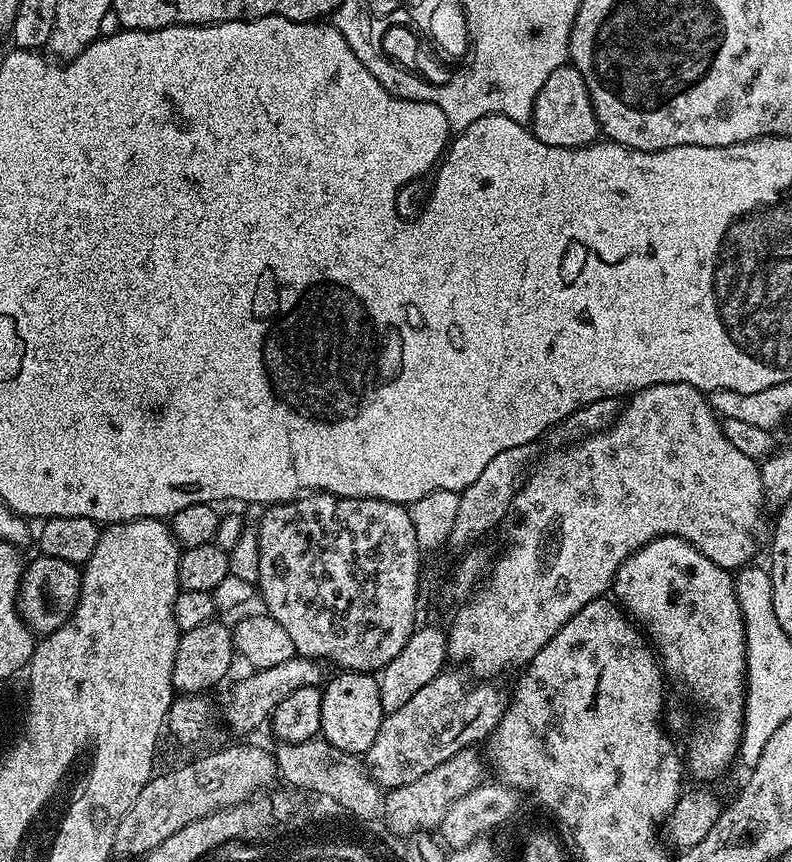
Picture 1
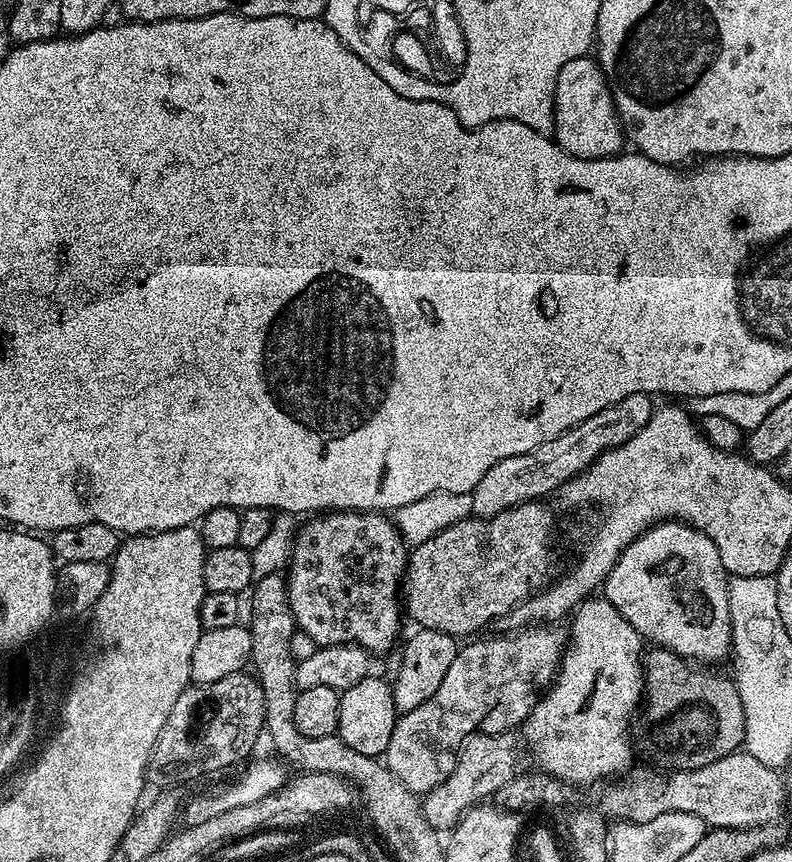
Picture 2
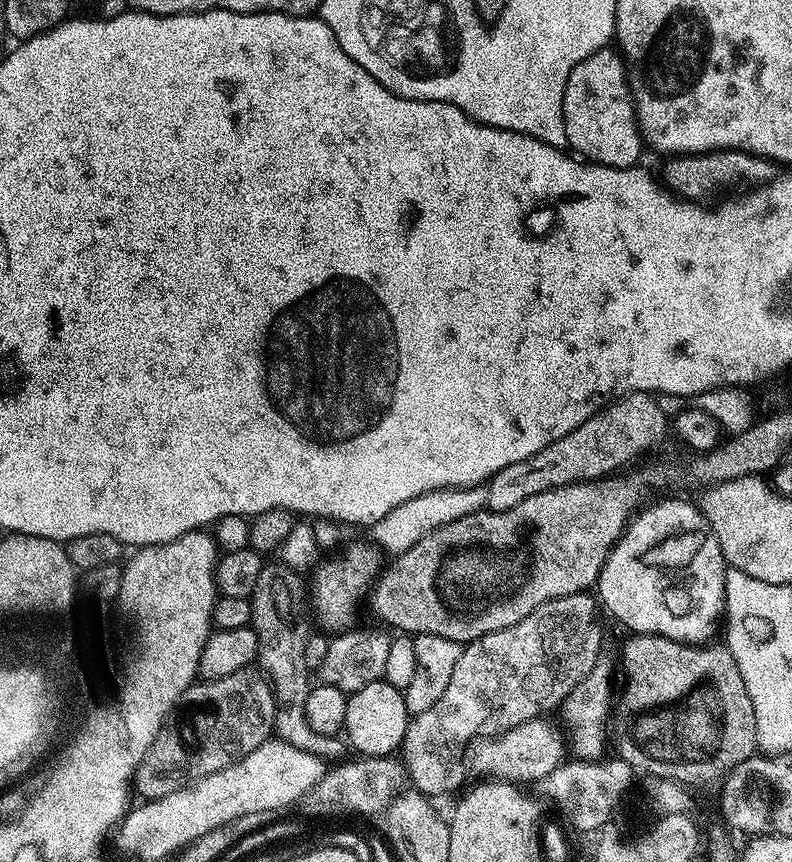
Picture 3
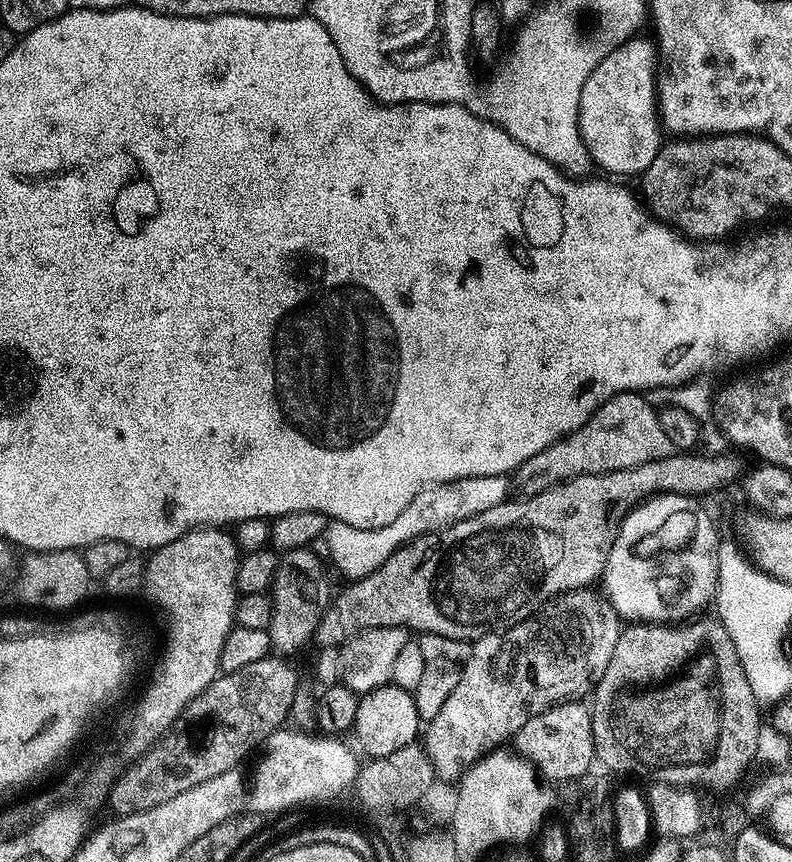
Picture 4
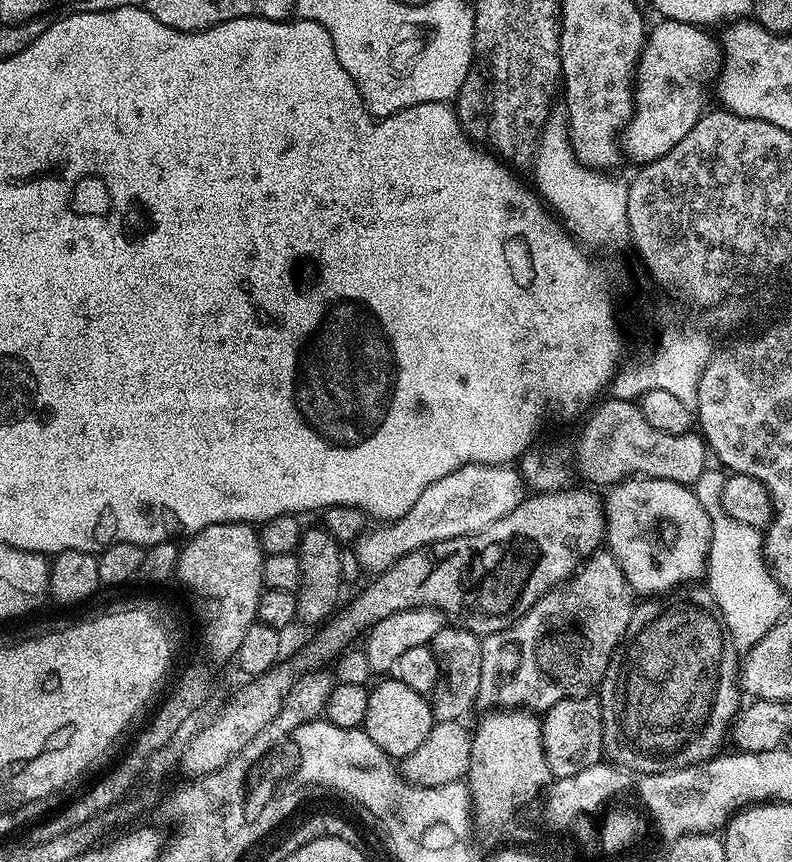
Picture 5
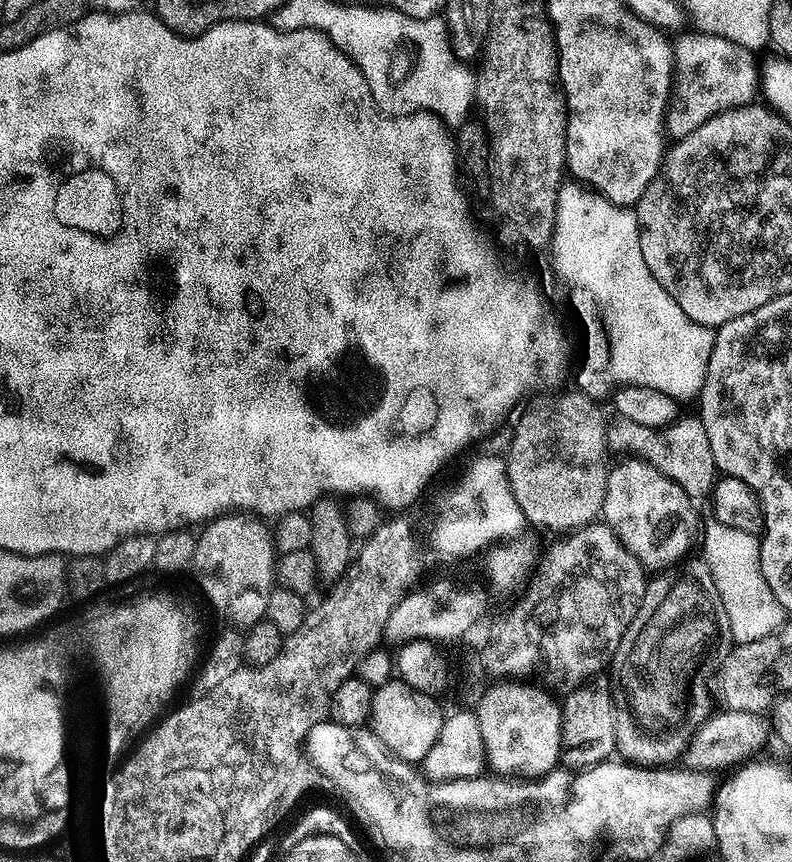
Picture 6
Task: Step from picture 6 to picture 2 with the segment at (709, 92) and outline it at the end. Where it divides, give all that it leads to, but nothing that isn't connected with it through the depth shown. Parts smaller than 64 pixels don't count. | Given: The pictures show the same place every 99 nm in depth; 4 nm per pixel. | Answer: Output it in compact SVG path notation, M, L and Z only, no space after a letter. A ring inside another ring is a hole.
M591 55L574 58L558 70L552 122L554 139L562 151L583 160L614 156L625 147L626 137L616 115L616 107L612 105L611 87L604 71Z

